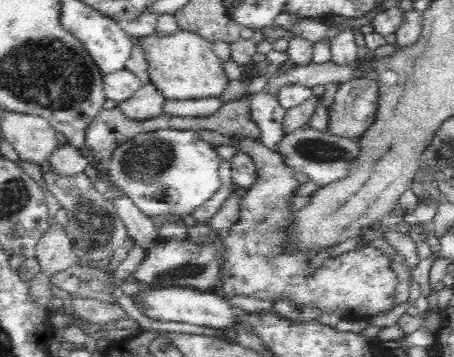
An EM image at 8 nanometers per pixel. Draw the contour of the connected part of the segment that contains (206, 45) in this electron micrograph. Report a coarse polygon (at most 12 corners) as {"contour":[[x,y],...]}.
{"contour":[[192,31],[139,37],[167,99],[220,97],[230,81]]}

